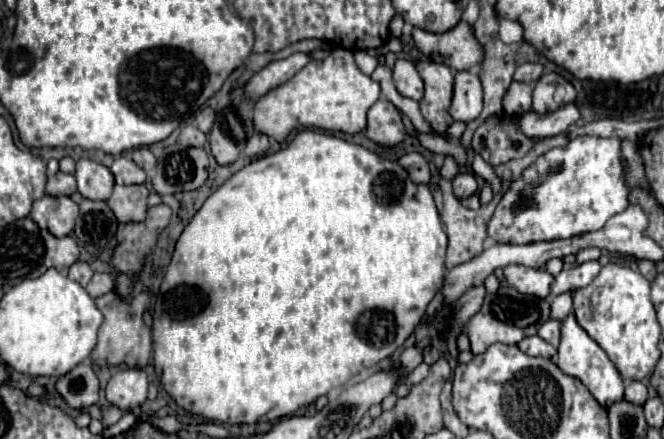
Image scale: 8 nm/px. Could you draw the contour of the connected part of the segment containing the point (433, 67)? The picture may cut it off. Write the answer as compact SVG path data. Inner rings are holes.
M430 60L418 62L416 68L420 78L424 80L424 98L420 100L420 112L430 124L432 132L448 140L446 130L454 122L448 112L452 102L454 72L448 66Z

